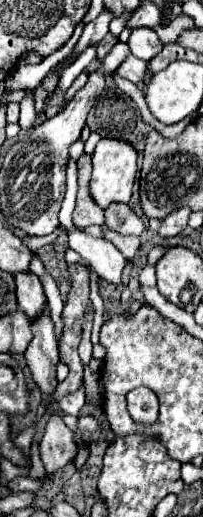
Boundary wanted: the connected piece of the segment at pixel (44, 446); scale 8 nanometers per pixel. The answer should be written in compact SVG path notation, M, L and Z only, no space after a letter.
M52 414L50 422L46 424L46 432L40 442L40 452L42 452L42 462L48 476L54 476L56 472L60 472L76 456L74 436L58 414Z

